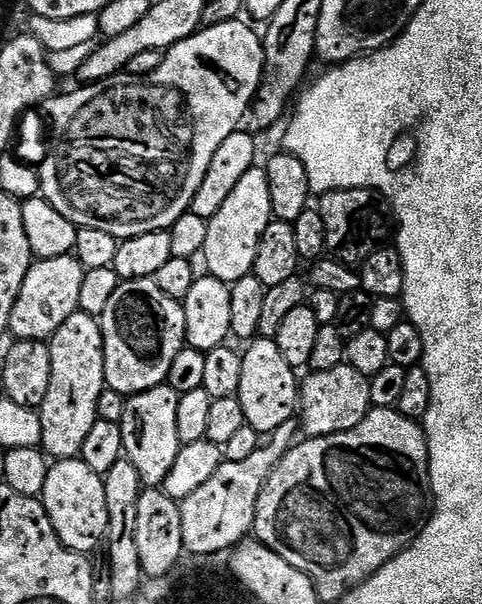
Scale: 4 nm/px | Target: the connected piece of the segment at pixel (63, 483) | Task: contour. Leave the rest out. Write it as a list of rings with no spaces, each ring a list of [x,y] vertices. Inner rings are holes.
[[[82,457],[56,461],[45,480],[41,501],[57,536],[71,550],[90,555],[108,537],[109,504],[105,504],[104,475],[93,472]]]

